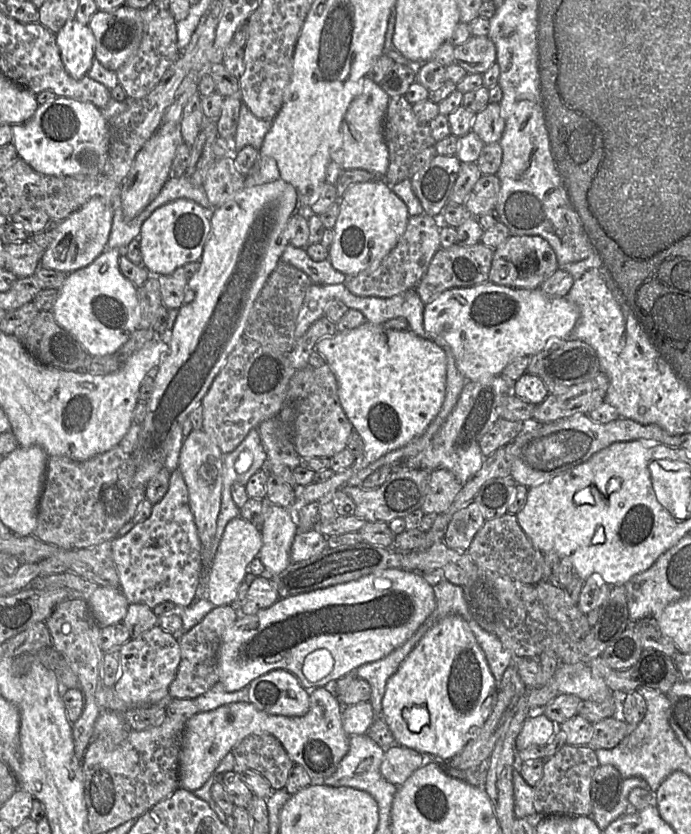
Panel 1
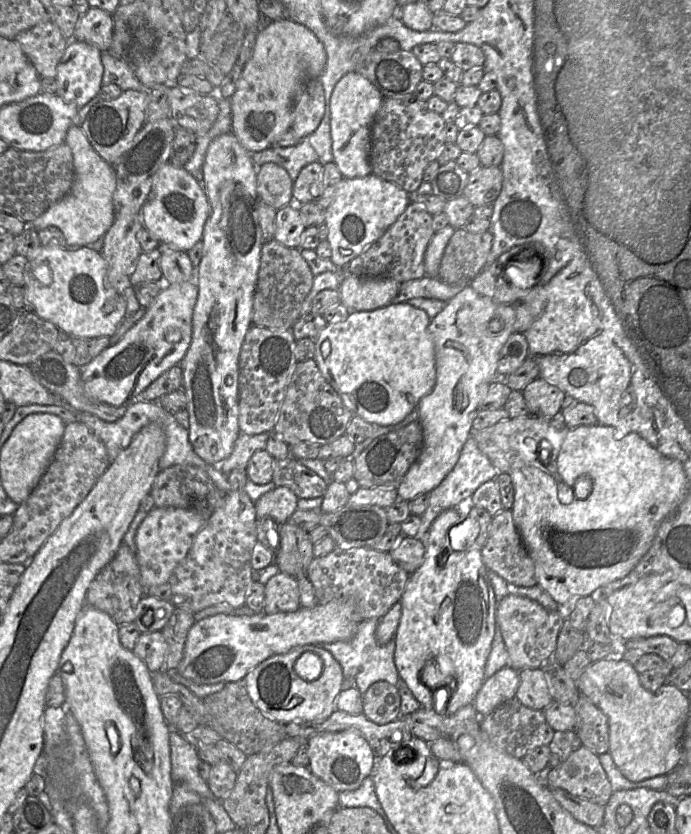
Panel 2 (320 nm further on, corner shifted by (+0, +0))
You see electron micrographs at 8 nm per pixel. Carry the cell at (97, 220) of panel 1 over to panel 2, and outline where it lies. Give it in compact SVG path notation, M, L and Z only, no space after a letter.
M79 124L70 126L66 133L65 142L73 154L75 178L71 190L27 226L32 227L36 231L49 226L58 227L70 248L80 248L95 243L99 238L103 238L115 220L113 195L116 189L116 173L113 166L103 160L93 149Z

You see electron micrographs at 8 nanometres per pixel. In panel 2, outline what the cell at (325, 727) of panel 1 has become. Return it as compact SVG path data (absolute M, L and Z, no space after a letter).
M353 730L314 735L308 738L307 745L310 759L310 763L308 765L309 770L316 777L333 787L338 792L356 790L365 778L372 775L377 761L377 757L374 755L367 740Z

